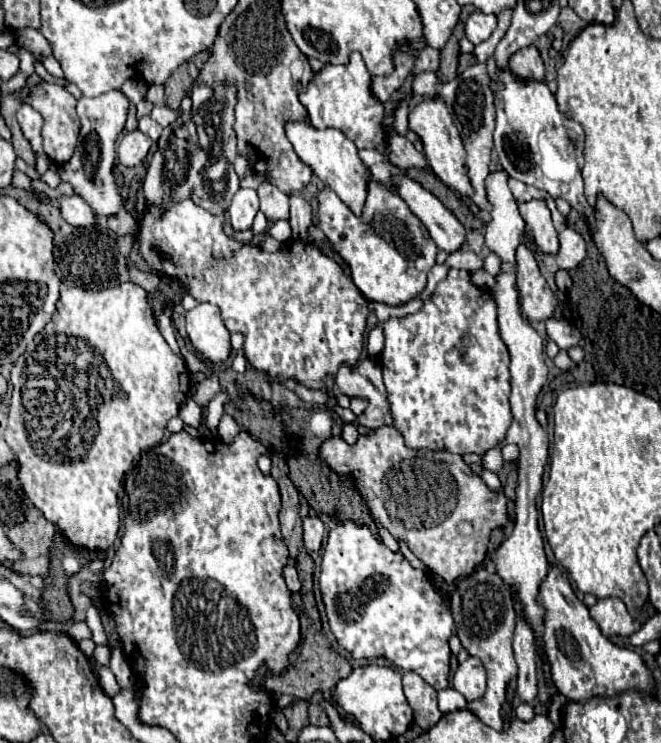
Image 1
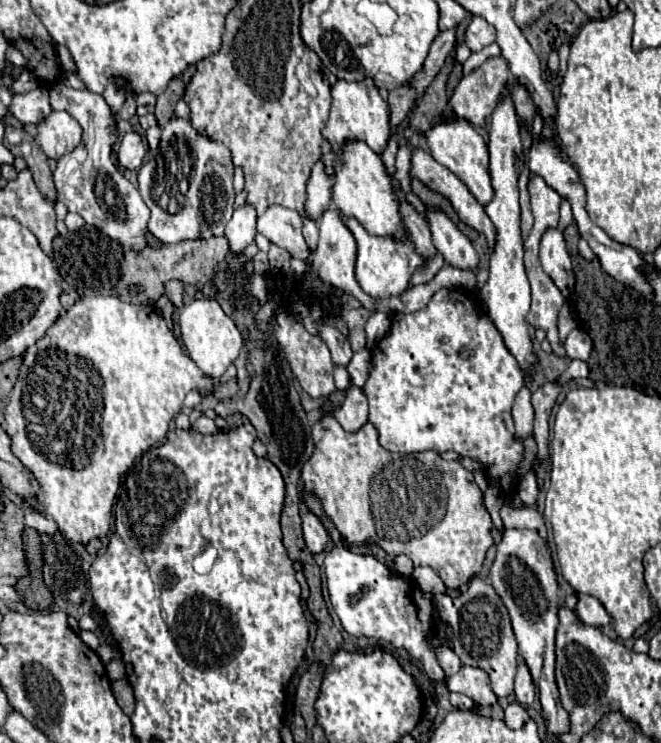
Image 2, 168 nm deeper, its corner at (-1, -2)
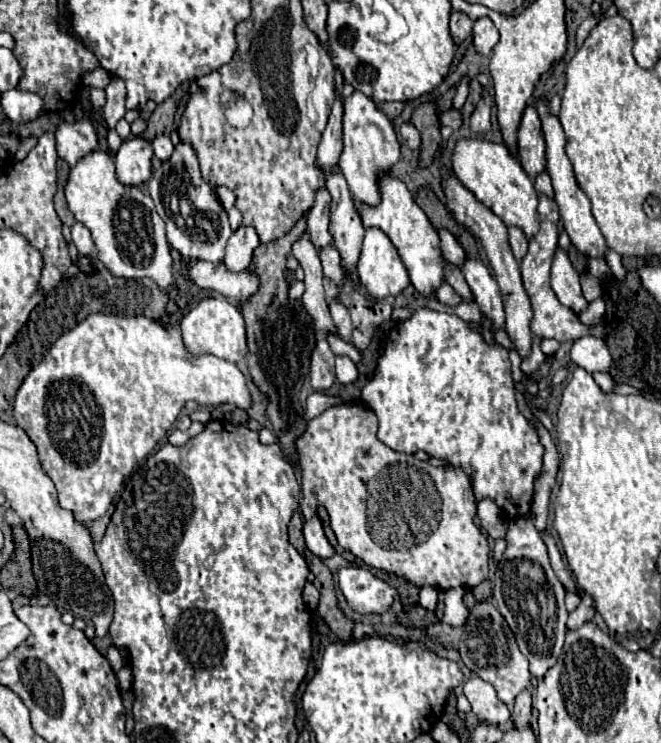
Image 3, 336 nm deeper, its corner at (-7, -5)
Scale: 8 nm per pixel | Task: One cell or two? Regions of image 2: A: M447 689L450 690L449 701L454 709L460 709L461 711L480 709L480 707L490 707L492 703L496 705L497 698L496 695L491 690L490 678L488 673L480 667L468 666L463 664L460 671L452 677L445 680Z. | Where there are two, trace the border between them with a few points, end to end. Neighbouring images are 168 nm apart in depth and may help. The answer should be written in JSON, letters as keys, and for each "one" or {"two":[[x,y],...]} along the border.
{"A":{"two":[[450,691],[454,690],[467,695],[477,707]]}}

